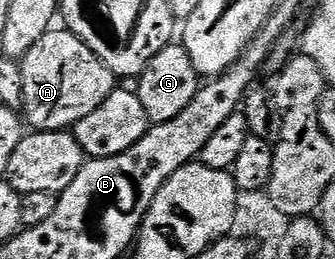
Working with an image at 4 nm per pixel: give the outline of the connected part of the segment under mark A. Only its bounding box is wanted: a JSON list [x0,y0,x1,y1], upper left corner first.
[21,29,117,131]

